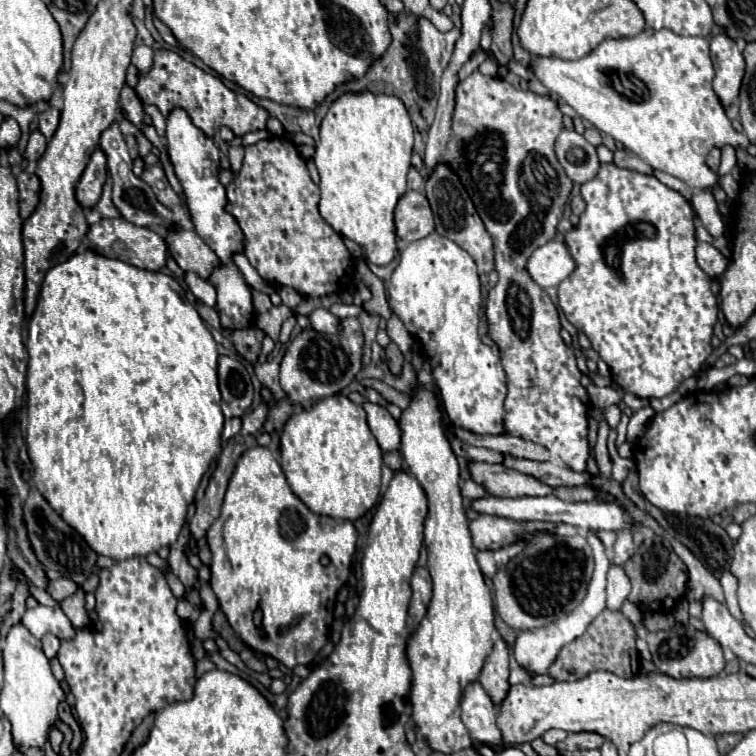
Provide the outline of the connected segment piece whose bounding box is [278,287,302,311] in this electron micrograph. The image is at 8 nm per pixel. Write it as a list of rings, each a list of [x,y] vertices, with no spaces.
[[[282,287],[282,289],[278,289],[278,293],[280,293],[280,297],[282,297],[282,303],[288,305],[292,311],[296,311],[298,303],[302,301],[302,297],[300,297],[294,289],[290,289],[290,287]]]

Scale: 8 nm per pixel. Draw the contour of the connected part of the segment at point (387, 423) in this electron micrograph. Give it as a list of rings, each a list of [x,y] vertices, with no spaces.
[[[364,403],[364,409],[368,413],[372,435],[376,437],[382,451],[400,451],[400,425],[392,419],[392,415],[374,403]]]

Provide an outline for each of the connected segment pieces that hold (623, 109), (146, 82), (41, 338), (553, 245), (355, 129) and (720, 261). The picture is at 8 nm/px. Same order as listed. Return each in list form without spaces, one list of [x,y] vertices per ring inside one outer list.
[[[644,29],[636,37],[606,39],[594,51],[576,61],[554,57],[534,59],[532,71],[552,93],[556,93],[598,131],[620,141],[652,169],[678,177],[690,189],[714,189],[714,185],[718,185],[718,173],[706,165],[706,154],[710,149],[726,145],[734,149],[748,149],[750,145],[748,137],[733,128],[724,113],[724,107],[712,91],[714,65],[708,53],[706,37],[682,37],[670,29]]]
[[[158,49],[154,53],[154,67],[150,69],[150,73],[140,75],[136,95],[140,97],[142,103],[156,105],[164,117],[174,107],[182,107],[190,115],[192,123],[208,137],[214,137],[214,133],[222,125],[230,127],[234,135],[258,131],[266,127],[266,119],[268,119],[268,113],[260,109],[254,101],[250,101],[246,95],[234,93],[216,75],[198,69],[196,65],[192,65],[190,61],[186,61],[184,57],[168,49]]]
[[[86,249],[84,253],[74,253],[68,261],[64,263],[58,263],[54,265],[52,269],[48,269],[46,277],[44,277],[44,283],[42,283],[42,289],[40,289],[40,297],[38,297],[38,303],[36,303],[36,309],[34,313],[28,317],[28,335],[26,335],[26,349],[28,349],[28,377],[26,377],[26,389],[28,389],[28,407],[26,407],[26,415],[28,415],[28,427],[26,427],[26,447],[28,447],[28,455],[30,455],[30,461],[34,465],[34,473],[36,477],[42,481],[44,485],[44,497],[46,501],[52,505],[52,509],[68,523],[72,525],[72,529],[76,529],[84,539],[86,543],[98,553],[98,555],[106,555],[110,559],[116,559],[116,561],[124,561],[124,559],[130,559],[130,557],[146,557],[148,553],[156,553],[160,547],[170,547],[176,543],[184,523],[186,523],[186,516],[188,513],[188,505],[194,501],[194,495],[196,495],[196,489],[202,481],[206,469],[208,469],[208,463],[212,457],[218,457],[220,455],[220,433],[222,433],[222,425],[224,425],[224,415],[222,415],[222,409],[220,409],[220,391],[218,391],[218,373],[216,373],[216,363],[218,363],[218,349],[216,349],[216,341],[212,337],[212,333],[208,331],[206,323],[202,321],[198,309],[186,301],[184,297],[184,289],[182,285],[172,279],[170,275],[164,275],[164,273],[152,273],[152,271],[146,271],[146,269],[138,269],[134,265],[128,265],[128,263],[122,263],[120,259],[110,259],[110,257],[104,257],[92,249]]]
[[[548,241],[544,247],[538,247],[532,253],[526,269],[534,283],[538,283],[542,289],[548,289],[556,287],[574,271],[574,259],[562,241]]]
[[[358,93],[358,95],[342,95],[340,99],[336,99],[330,107],[330,111],[326,113],[326,117],[322,119],[322,125],[320,125],[320,141],[316,145],[316,153],[314,153],[314,163],[318,167],[318,173],[320,173],[320,193],[322,193],[322,199],[318,203],[318,209],[320,209],[320,215],[322,219],[342,237],[348,237],[352,241],[356,241],[358,245],[364,247],[366,251],[366,261],[368,263],[374,263],[374,265],[388,265],[396,255],[398,255],[398,247],[396,247],[396,225],[394,225],[394,211],[396,211],[396,205],[400,201],[400,197],[406,193],[406,175],[408,175],[408,169],[411,168],[411,157],[413,153],[414,144],[414,129],[410,115],[404,107],[404,103],[398,99],[398,97],[392,97],[392,95],[372,95],[372,93]]]
[[[698,243],[696,247],[696,261],[700,265],[700,269],[714,281],[720,281],[720,273],[724,273],[724,269],[728,269],[728,261],[724,259],[724,255],[714,249],[710,243]]]

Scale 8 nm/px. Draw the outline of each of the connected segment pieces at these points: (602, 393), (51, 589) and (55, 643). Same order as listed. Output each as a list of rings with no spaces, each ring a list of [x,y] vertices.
[[[588,385],[588,393],[590,393],[590,399],[596,407],[604,409],[612,403],[620,403],[624,391],[622,389],[616,389],[616,387],[598,387],[598,385]]]
[[[66,577],[54,579],[54,581],[48,583],[48,593],[50,593],[58,603],[64,601],[66,597],[72,597],[76,591],[78,591],[78,585],[76,585],[72,579],[66,579]]]
[[[46,633],[42,637],[42,649],[44,649],[44,653],[46,653],[48,659],[56,659],[56,653],[60,649],[60,639],[54,637],[52,633]]]

